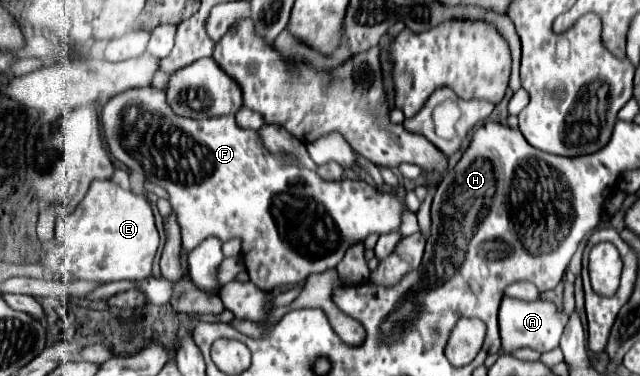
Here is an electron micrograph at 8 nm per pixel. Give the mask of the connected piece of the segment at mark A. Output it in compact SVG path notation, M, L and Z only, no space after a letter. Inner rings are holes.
M502 297L500 303L500 313L498 313L498 323L500 323L500 337L504 341L502 353L514 353L522 347L536 349L540 353L546 353L554 347L558 347L558 341L562 337L562 331L568 323L568 315L558 311L558 307L552 301L522 301L514 297Z

